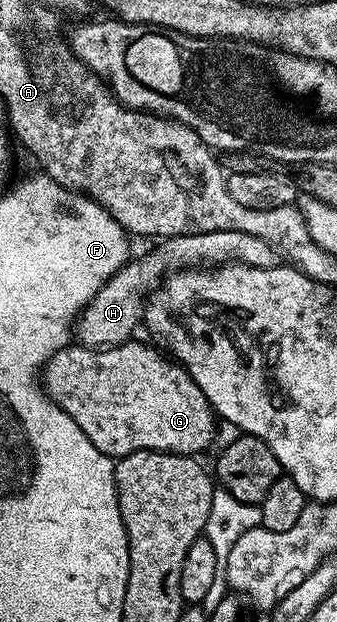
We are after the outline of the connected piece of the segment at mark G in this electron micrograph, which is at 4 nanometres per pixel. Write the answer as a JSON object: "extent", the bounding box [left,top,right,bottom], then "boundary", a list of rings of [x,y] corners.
{"extent":[42,342,218,457],"boundary":[[[134,342],[101,348],[69,345],[58,349],[42,368],[45,395],[74,417],[78,429],[90,437],[103,455],[123,457],[135,451],[169,451],[171,455],[199,456],[199,451],[206,450],[218,435],[218,416],[210,401],[206,401],[185,367],[165,357],[155,346]]]}

